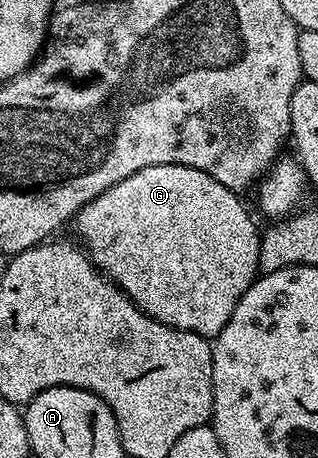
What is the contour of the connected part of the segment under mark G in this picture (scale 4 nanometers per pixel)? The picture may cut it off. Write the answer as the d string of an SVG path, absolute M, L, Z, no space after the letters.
M159 164L146 166L146 170L138 170L138 174L130 174L130 178L122 178L122 182L98 194L98 198L82 206L82 210L76 213L74 225L76 224L76 232L81 236L79 239L88 255L91 256L93 264L105 273L108 279L113 280L135 302L137 308L142 309L150 318L171 328L193 332L205 338L215 338L224 329L226 322L230 322L230 314L234 314L234 306L238 306L242 294L246 294L246 290L256 279L260 267L261 229L256 228L251 214L244 209L244 204L240 200L243 199L237 193L231 192L229 188L222 186L222 182L210 178L210 174L202 170L194 170L190 166L181 164Z

